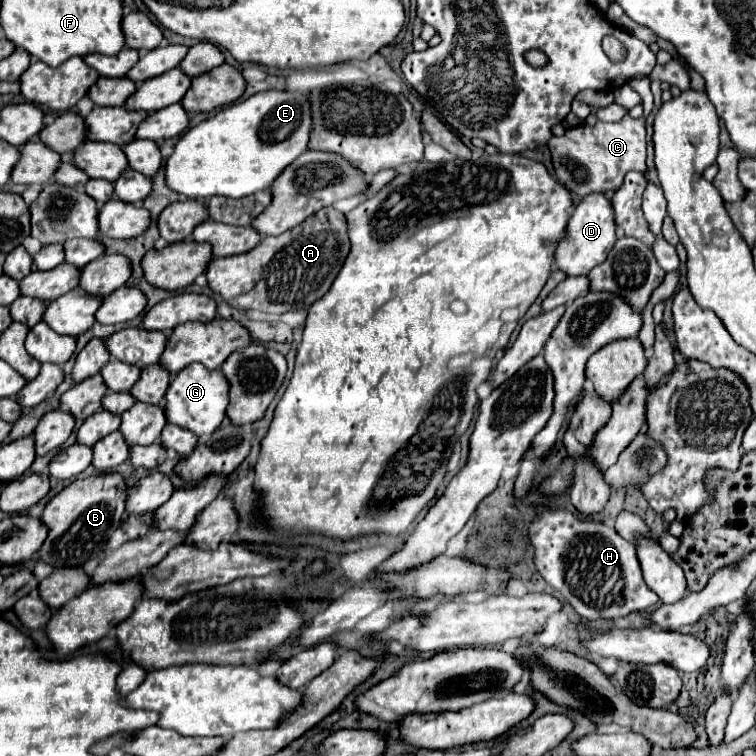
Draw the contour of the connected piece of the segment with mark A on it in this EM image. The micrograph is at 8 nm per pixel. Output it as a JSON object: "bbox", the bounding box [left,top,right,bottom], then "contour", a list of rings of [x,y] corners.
{"bbox":[205,206,349,316],"contour":[[[327,206],[281,236],[265,236],[257,248],[245,254],[211,260],[205,270],[207,284],[233,308],[251,308],[279,316],[305,304],[311,306],[321,298],[339,274],[349,250],[345,214]]]}

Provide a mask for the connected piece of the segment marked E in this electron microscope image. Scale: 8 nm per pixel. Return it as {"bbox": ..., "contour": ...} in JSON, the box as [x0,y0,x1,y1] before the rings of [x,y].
{"bbox":[165,90,311,200],"contour":[[[271,90],[259,92],[243,102],[235,102],[215,116],[199,122],[191,130],[187,130],[175,146],[173,156],[165,162],[165,184],[189,200],[207,200],[211,196],[225,198],[245,198],[259,190],[267,190],[277,174],[289,166],[295,158],[299,158],[307,150],[311,132],[311,108],[307,102],[307,94]]]}

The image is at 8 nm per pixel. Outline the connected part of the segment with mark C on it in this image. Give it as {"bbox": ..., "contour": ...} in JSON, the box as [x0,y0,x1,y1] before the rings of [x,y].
{"bbox":[549,114,645,198],"contour":[[[625,114],[619,122],[597,122],[595,126],[575,126],[567,128],[565,136],[553,136],[549,140],[549,150],[553,154],[553,166],[559,182],[563,182],[579,198],[601,192],[613,194],[627,172],[645,172],[645,118],[631,118]]]}

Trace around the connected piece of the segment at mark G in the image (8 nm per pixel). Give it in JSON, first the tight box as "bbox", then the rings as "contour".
{"bbox":[163,364,229,436],"contour":[[[191,364],[173,376],[165,400],[163,410],[169,424],[185,428],[195,436],[213,434],[225,418],[225,408],[229,404],[229,382],[221,374],[221,370],[207,370],[201,364]]]}

